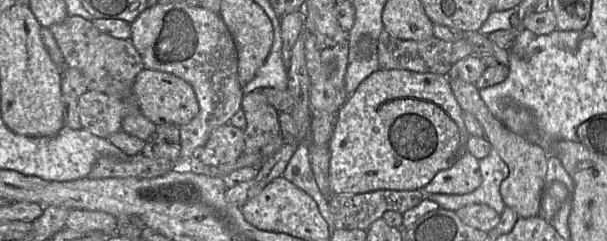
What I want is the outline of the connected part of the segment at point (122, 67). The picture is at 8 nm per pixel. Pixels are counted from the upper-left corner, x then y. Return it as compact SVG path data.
M67 16L62 22L49 27L62 52L65 67L79 69L86 80L87 90L102 92L125 104L122 131L147 141L158 125L140 111L133 92L134 81L143 70L143 61L130 40L114 38L100 32L93 23L80 16Z

